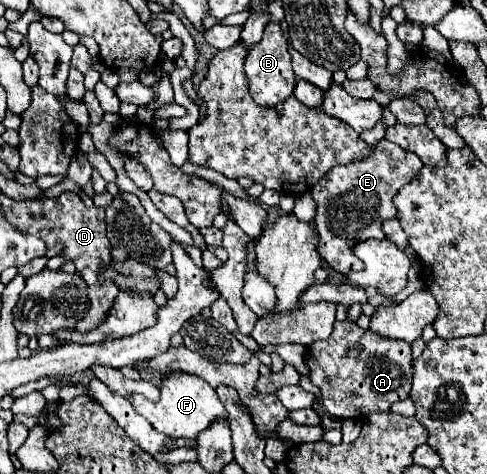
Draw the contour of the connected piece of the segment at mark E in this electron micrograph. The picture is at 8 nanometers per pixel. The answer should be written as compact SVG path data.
M384 138L374 146L372 158L356 164L334 166L314 184L312 198L318 206L314 226L320 234L322 258L332 270L344 276L362 270L362 260L354 256L352 248L368 238L384 238L382 222L386 218L398 218L398 210L392 198L404 184L418 176L422 166L424 164L416 154Z

